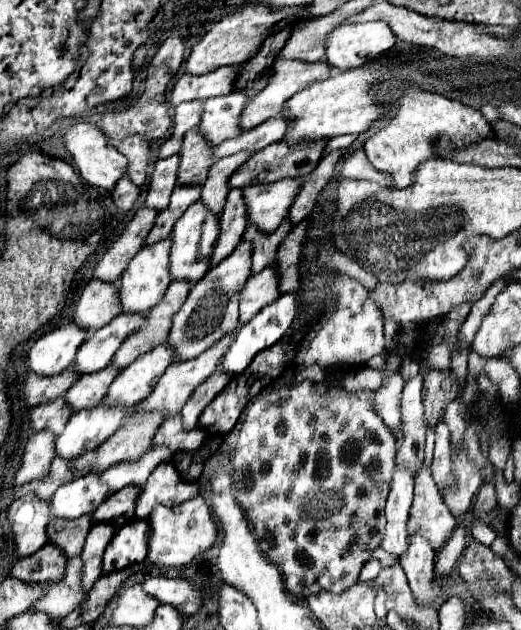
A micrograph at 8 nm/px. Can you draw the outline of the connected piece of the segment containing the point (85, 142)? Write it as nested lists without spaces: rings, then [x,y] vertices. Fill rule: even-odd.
[[[80,122],[76,126],[70,128],[70,132],[66,134],[64,138],[64,146],[66,150],[72,154],[72,160],[80,172],[80,176],[92,184],[92,186],[100,186],[104,188],[106,192],[112,192],[116,188],[116,182],[126,176],[126,170],[128,170],[128,160],[124,154],[120,154],[116,150],[116,146],[104,136],[104,132],[96,126],[96,124],[86,124],[86,122]]]

